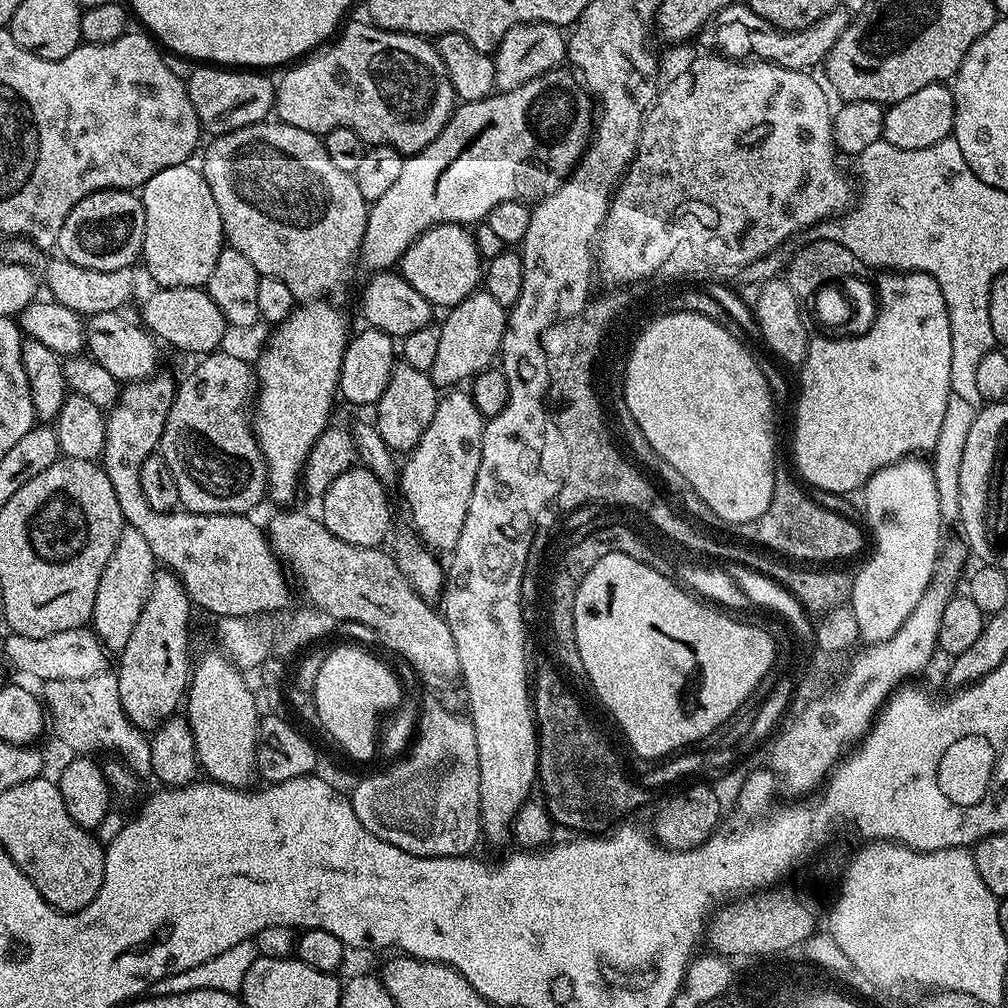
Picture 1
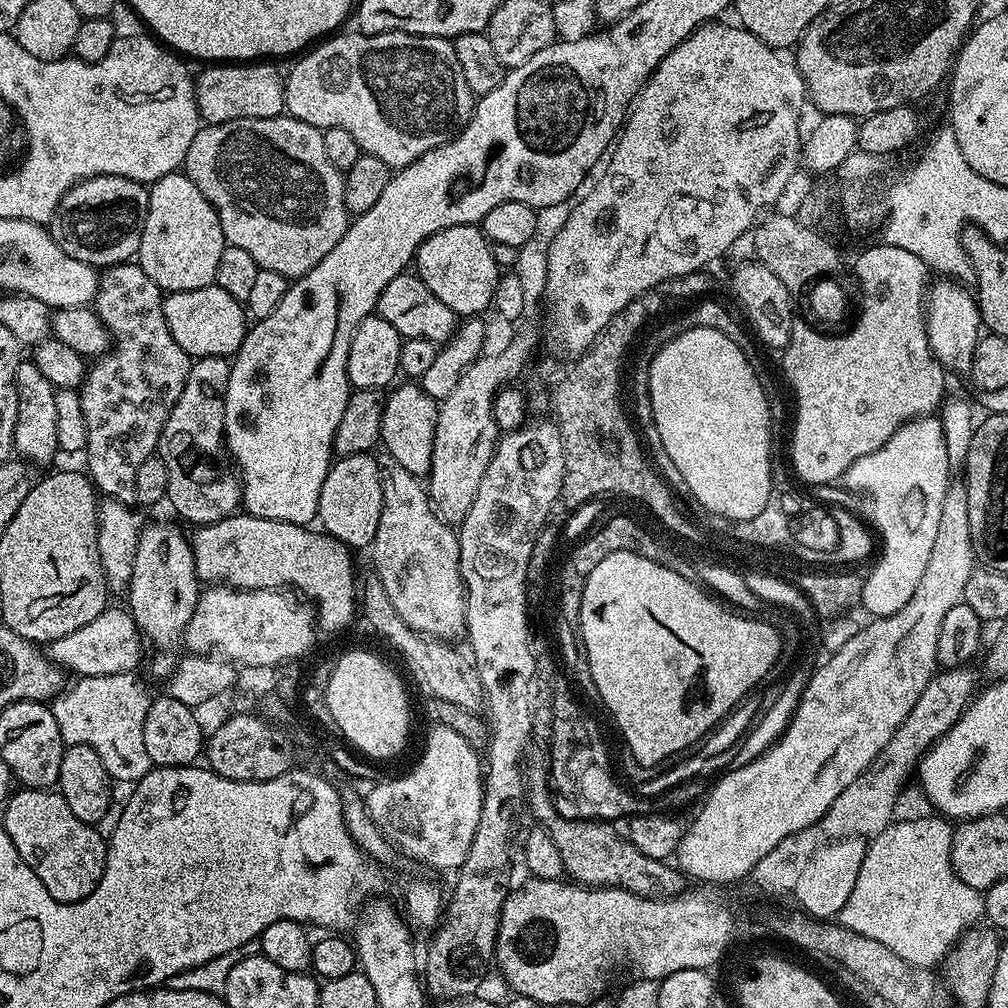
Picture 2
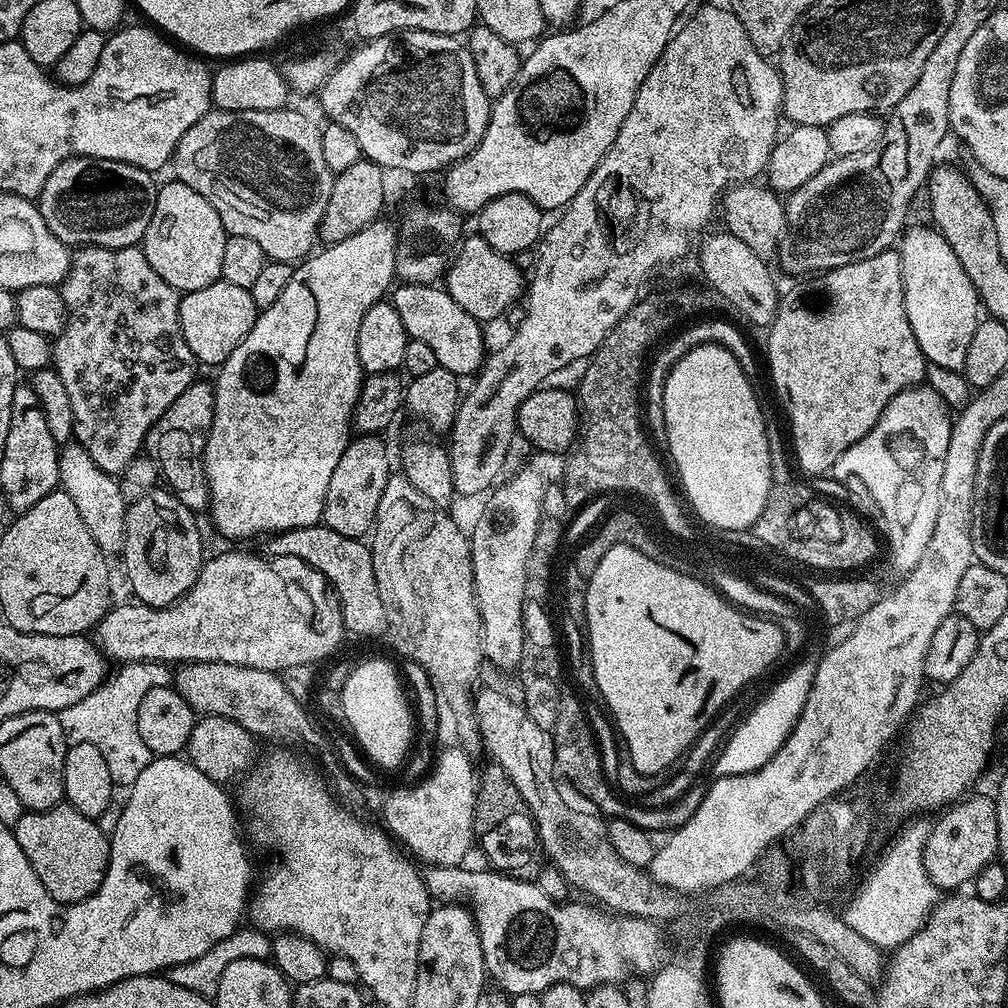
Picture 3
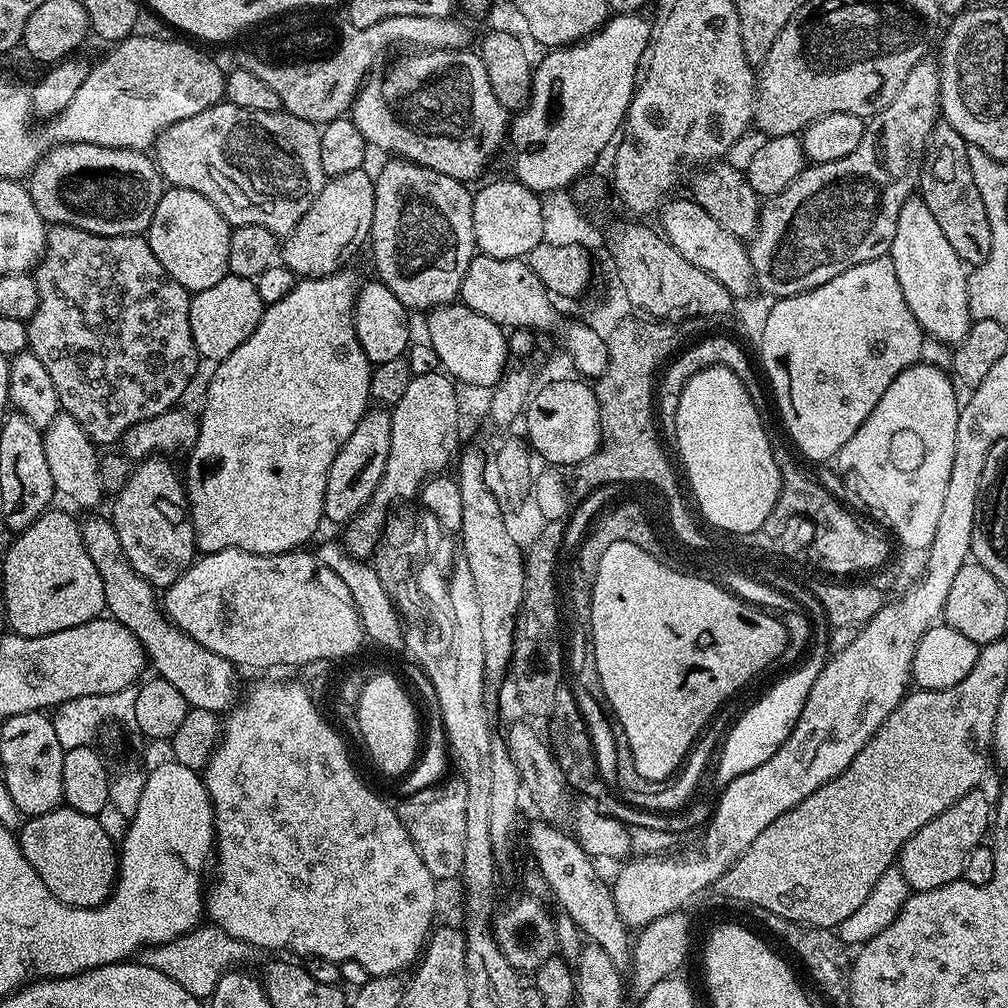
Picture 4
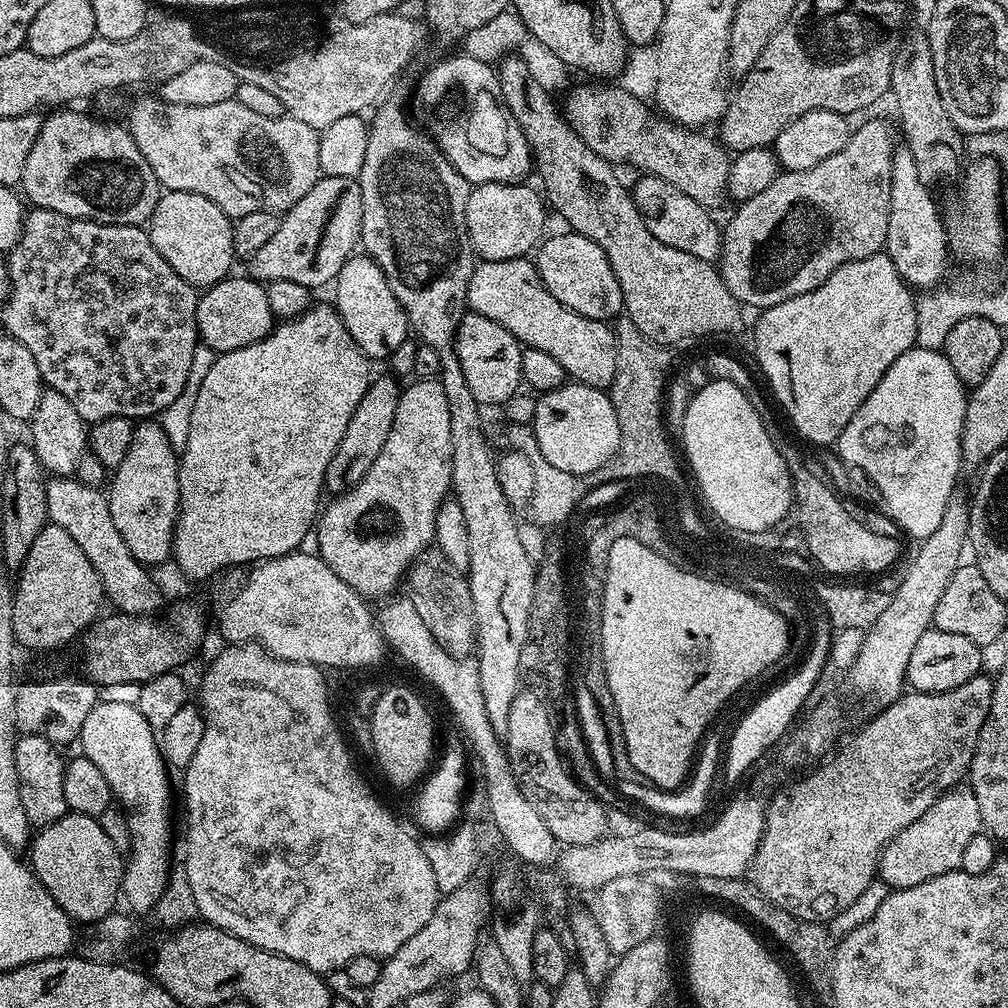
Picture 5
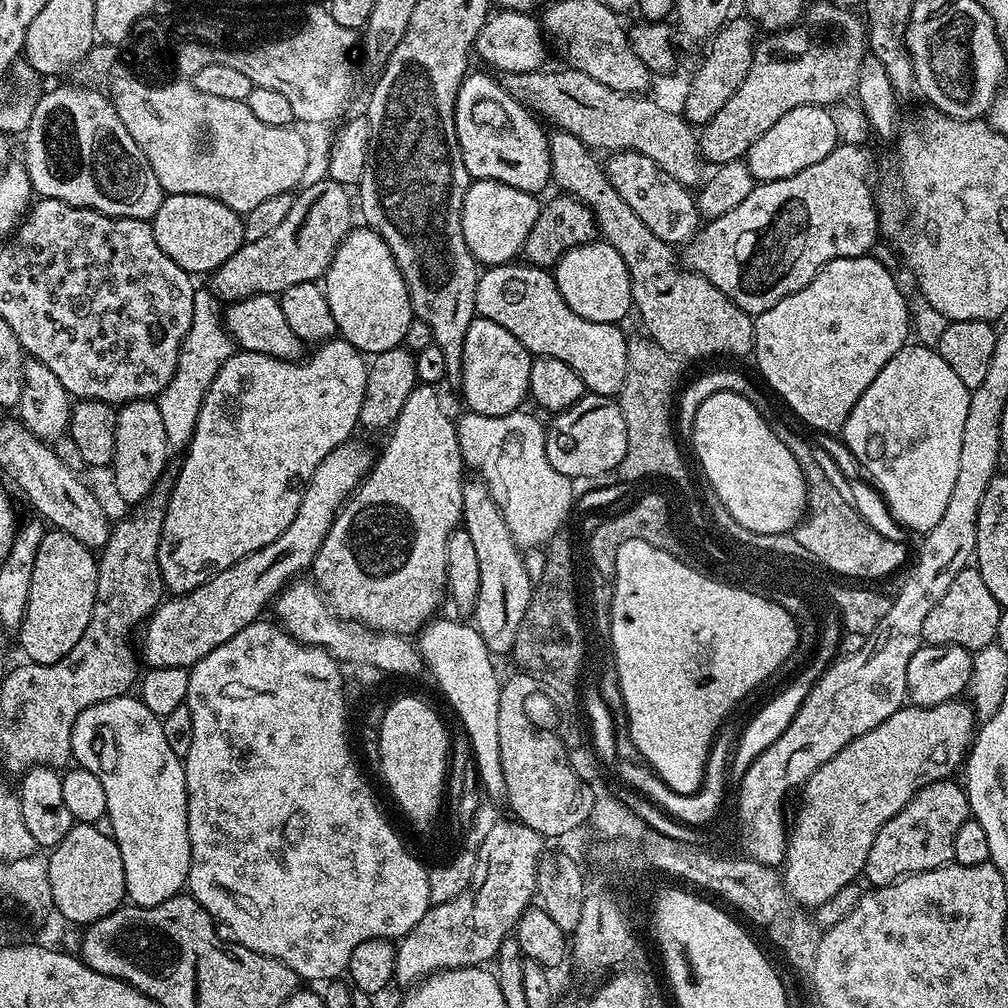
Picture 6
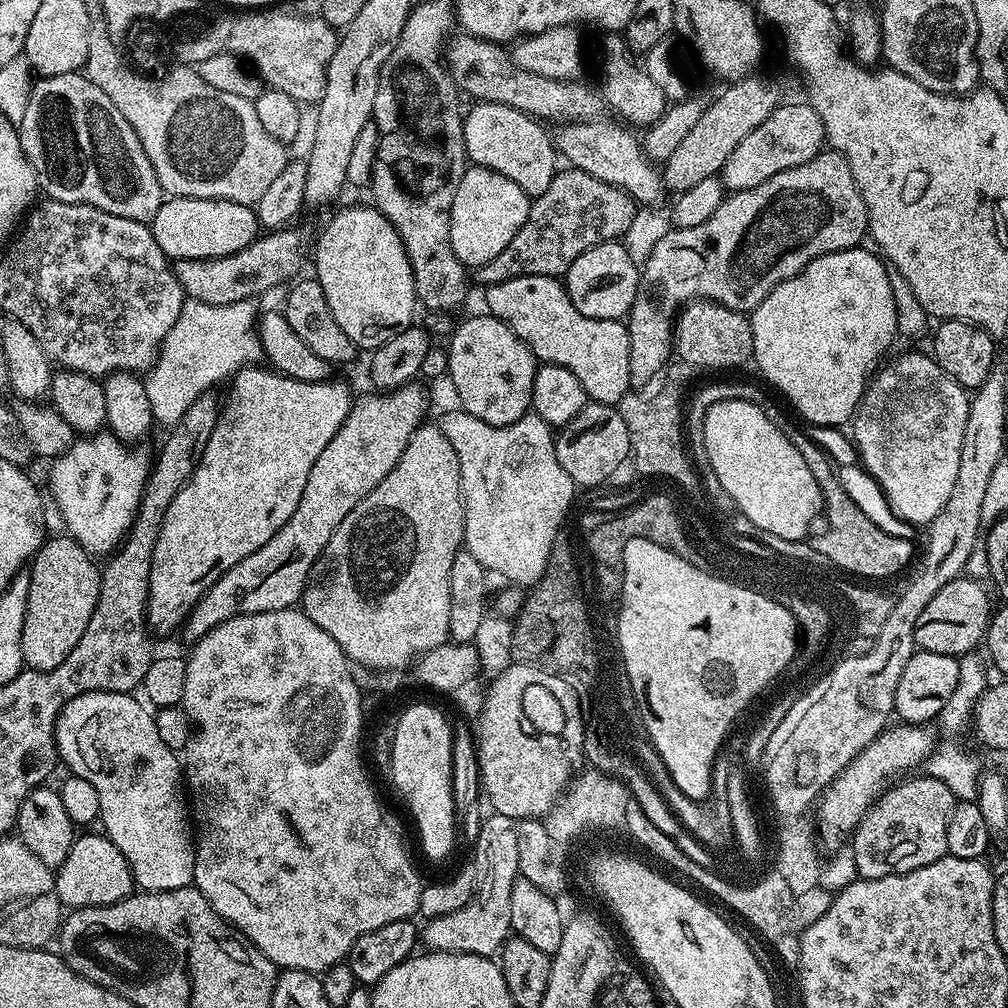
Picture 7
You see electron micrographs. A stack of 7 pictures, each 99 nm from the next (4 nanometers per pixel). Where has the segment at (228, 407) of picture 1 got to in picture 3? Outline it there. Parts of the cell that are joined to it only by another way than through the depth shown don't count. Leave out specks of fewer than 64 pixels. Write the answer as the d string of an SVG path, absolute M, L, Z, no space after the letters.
M194 382L183 392L166 414L158 418L158 422L148 432L146 441L147 455L156 461L160 475L167 487L175 492L179 500L190 511L203 513L209 507L208 479L204 473L204 447L210 434L210 426L214 418L214 402L216 394L211 383Z

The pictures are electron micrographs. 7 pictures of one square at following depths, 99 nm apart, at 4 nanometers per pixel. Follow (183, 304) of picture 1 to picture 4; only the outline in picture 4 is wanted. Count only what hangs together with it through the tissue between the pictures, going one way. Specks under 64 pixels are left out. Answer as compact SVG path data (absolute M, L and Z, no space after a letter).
M229 274L222 282L210 286L210 290L195 293L190 302L190 334L194 338L197 357L201 361L219 362L234 354L234 350L254 334L265 307L262 298L258 298L255 279L246 276Z

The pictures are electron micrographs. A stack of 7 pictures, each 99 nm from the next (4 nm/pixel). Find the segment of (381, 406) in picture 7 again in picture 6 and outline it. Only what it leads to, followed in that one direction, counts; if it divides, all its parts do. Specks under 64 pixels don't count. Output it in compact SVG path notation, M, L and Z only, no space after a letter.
M353 438L347 440L345 444L339 444L334 450L330 450L330 454L326 454L326 458L322 458L322 462L318 462L318 470L314 470L314 474L302 494L302 506L298 506L298 514L294 518L294 522L290 522L290 526L286 526L286 530L282 530L282 534L278 538L274 538L274 542L270 542L270 546L262 546L262 550L234 562L234 566L222 570L217 576L212 576L202 586L165 599L151 612L138 636L138 652L148 668L178 666L191 669L192 665L198 663L202 658L206 658L206 654L210 654L210 650L222 646L222 642L230 642L230 638L234 638L234 634L238 634L238 630L261 619L265 615L264 607L267 604L269 607L289 584L297 578L303 577L311 569L318 550L322 550L322 542L326 538L326 534L330 534L330 526L334 522L334 518L340 513L345 500L360 487L360 483L372 469L374 452L371 452L366 445L359 444L358 440Z

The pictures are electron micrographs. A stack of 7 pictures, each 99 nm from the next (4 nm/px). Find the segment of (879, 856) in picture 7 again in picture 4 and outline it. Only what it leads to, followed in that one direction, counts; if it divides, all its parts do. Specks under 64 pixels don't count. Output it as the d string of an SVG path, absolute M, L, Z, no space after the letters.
M984 790L967 792L954 806L942 810L922 830L918 830L904 844L898 857L898 867L902 878L906 878L912 892L934 890L938 886L946 886L950 882L961 879L964 875L966 858L975 848L981 847L984 831L989 831L990 817L994 808L988 804L988 796Z

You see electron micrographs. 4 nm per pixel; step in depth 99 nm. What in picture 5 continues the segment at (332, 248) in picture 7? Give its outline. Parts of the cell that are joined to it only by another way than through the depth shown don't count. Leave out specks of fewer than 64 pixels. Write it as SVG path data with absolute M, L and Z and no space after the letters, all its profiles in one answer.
M366 254L353 255L352 259L344 263L335 278L335 288L335 310L346 330L350 330L350 338L354 338L356 347L361 348L365 356L391 357L392 352L398 350L404 340L409 339L408 316L404 308L394 298L384 271Z

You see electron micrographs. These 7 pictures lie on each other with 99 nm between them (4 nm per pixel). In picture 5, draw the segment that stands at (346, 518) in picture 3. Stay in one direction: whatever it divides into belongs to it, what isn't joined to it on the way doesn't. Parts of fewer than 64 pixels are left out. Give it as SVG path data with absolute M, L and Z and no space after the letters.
M395 375L380 376L371 381L362 394L362 402L358 402L358 410L350 418L350 426L346 426L346 434L342 434L342 442L330 458L330 466L324 475L325 489L332 494L349 492L374 466L378 454L382 454L382 446L386 446L386 438L390 438L390 426L394 426L394 414L398 414L398 402L402 391L402 384Z

